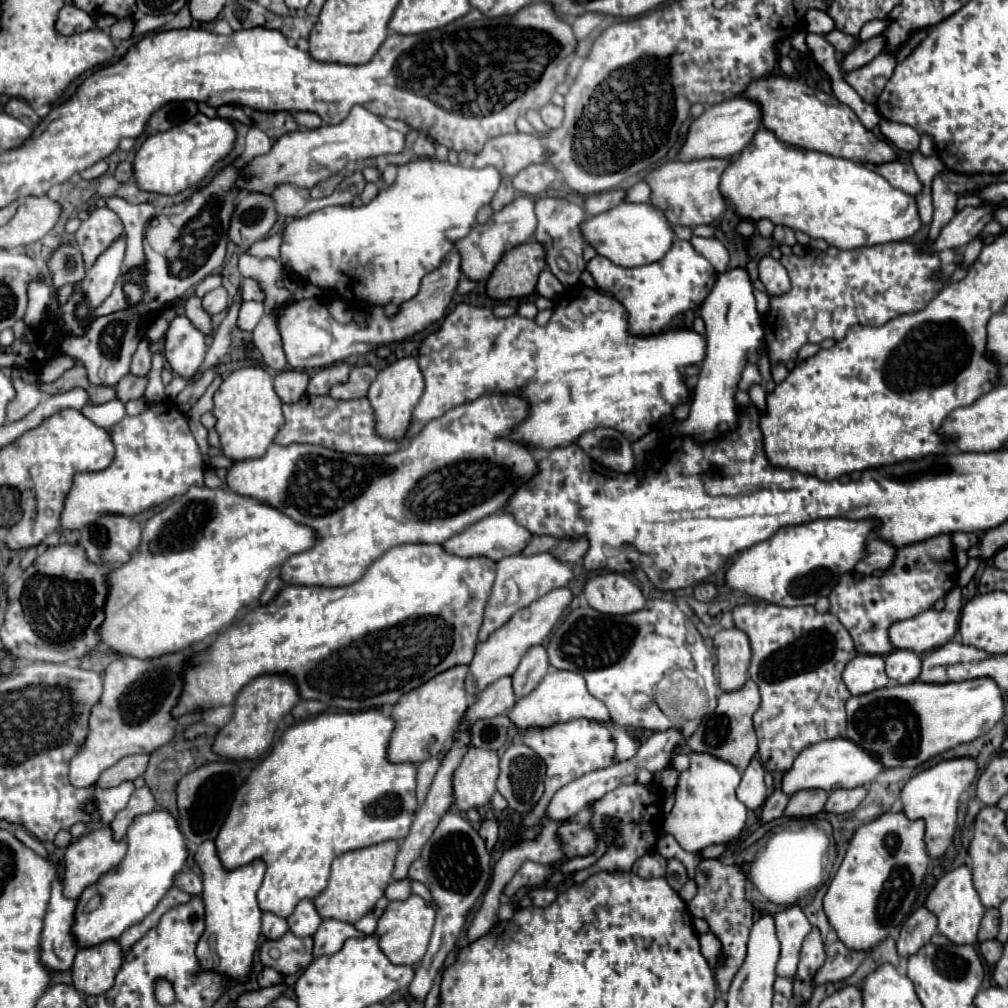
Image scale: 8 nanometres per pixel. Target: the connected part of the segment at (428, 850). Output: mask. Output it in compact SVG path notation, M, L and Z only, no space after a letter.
M451 810L439 822L433 836L423 846L419 858L411 862L407 876L411 880L425 884L429 888L433 900L437 902L437 920L435 920L433 936L431 936L427 954L421 960L421 964L417 966L415 978L409 986L409 992L417 1000L425 1000L427 992L431 990L435 974L443 966L445 956L455 946L455 942L457 942L457 938L459 938L459 934L467 922L465 916L469 914L469 910L475 906L477 898L485 892L485 888L489 884L491 856L485 850L483 838L477 834L477 830L471 826L471 822L465 816L461 816L459 812Z

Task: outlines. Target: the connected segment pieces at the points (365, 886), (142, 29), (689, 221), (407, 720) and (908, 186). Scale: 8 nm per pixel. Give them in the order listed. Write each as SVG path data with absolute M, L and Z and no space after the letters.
M387 840L369 848L351 850L351 852L337 856L331 866L329 886L313 900L319 916L335 918L335 920L349 922L349 924L355 924L359 918L363 918L375 906L375 902L385 894L385 888L393 876L397 852L399 852L397 842Z
M141 16L141 18L135 22L133 36L141 36L141 34L147 34L147 32L157 31L164 23L164 16Z
M703 158L693 162L665 162L663 166L651 170L645 176L645 182L651 188L651 204L655 204L655 208L659 208L667 216L667 220L671 220L671 224L689 228L695 228L699 224L711 224L727 206L719 192L719 178L727 164L729 160L719 158Z
M455 666L431 678L427 684L407 692L407 696L399 698L399 704L395 704L391 710L391 718L395 720L395 732L391 732L391 744L387 746L387 758L393 764L399 764L403 760L419 764L435 756L443 748L443 744L451 738L453 730L457 728L469 704L463 688L465 676L467 676L467 666Z
M891 160L887 164L871 164L871 162L865 162L863 166L871 168L873 172L881 174L893 188L899 188L911 196L915 196L919 190L921 190L921 182L917 180L917 174L913 172L911 164L909 162L901 162L901 160Z

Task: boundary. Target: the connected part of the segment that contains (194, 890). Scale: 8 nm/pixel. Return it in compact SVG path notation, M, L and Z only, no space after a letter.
M183 870L179 872L179 876L175 876L175 886L191 896L199 896L203 890L201 884L201 876L197 876L193 870Z

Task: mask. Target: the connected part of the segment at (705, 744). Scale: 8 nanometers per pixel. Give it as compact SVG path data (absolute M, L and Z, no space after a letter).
M747 680L747 684L735 692L723 692L717 700L715 712L705 716L701 720L699 728L687 740L687 744L685 744L687 754L707 752L711 756L719 756L721 760L735 764L735 768L743 774L743 770L751 762L753 754L757 752L757 738L755 738L753 720L751 720L757 708L759 708L759 690L753 680Z

